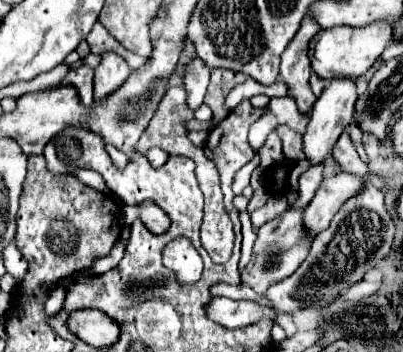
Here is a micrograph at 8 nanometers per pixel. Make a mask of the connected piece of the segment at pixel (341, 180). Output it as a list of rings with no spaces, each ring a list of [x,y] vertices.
[[[337,174],[325,178],[317,188],[313,200],[305,206],[303,228],[307,236],[315,238],[319,232],[323,232],[329,226],[333,214],[341,208],[341,204],[351,196],[359,194],[363,184],[365,184],[363,178],[351,174]]]

